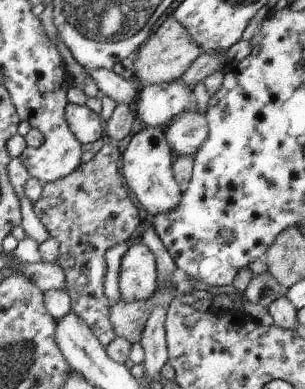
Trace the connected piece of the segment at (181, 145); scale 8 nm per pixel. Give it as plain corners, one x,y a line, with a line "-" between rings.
195,105
174,117
165,132
170,148
180,157
192,157
208,138
206,113
199,112

